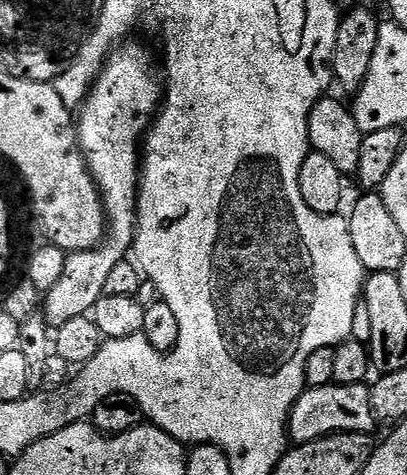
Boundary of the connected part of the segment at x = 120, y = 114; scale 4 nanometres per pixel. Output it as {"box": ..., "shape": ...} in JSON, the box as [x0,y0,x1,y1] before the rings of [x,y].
{"box":[45,39,165,327],"shape":[[[135,39],[120,44],[104,61],[99,78],[78,110],[79,150],[83,152],[91,177],[99,188],[107,216],[107,231],[96,249],[68,253],[61,279],[45,294],[48,326],[58,327],[69,323],[69,319],[88,316],[92,307],[104,296],[105,282],[113,267],[117,267],[117,263],[124,261],[132,252],[139,223],[141,146],[165,96],[160,70],[156,66],[155,69],[151,66],[150,55]]]}

